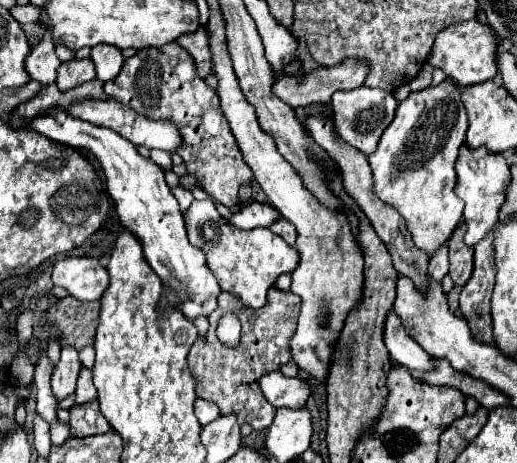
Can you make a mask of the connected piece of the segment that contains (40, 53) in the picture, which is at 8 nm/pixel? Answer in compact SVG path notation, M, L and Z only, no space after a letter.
M46 30L41 43L29 51L29 55L25 59L25 71L29 73L31 79L41 81L43 85L49 85L57 77L59 65L61 65L61 61L55 55L52 34Z

